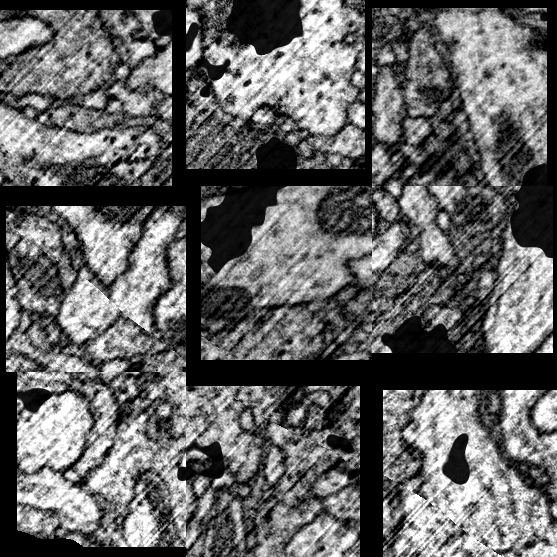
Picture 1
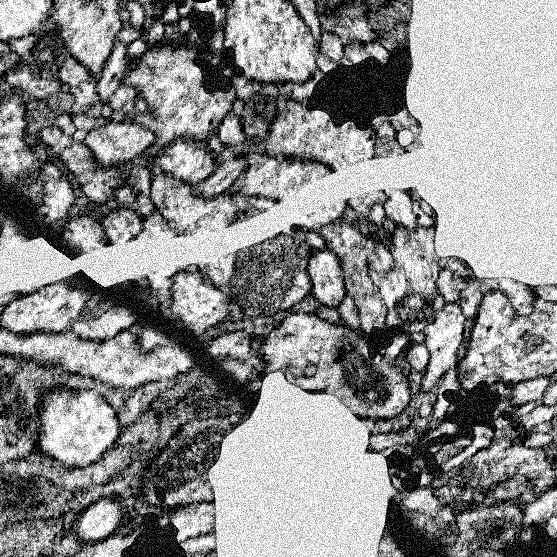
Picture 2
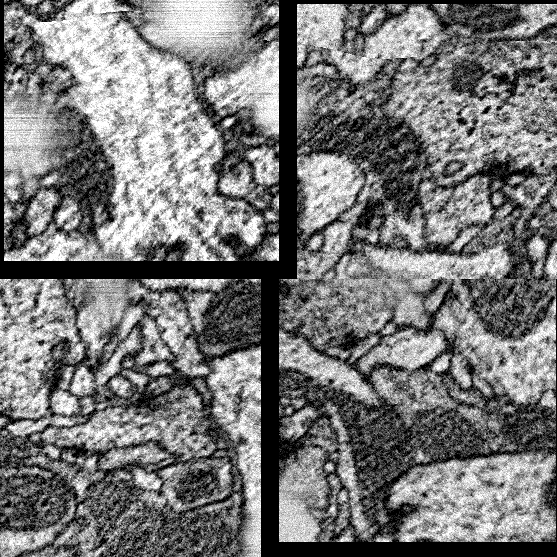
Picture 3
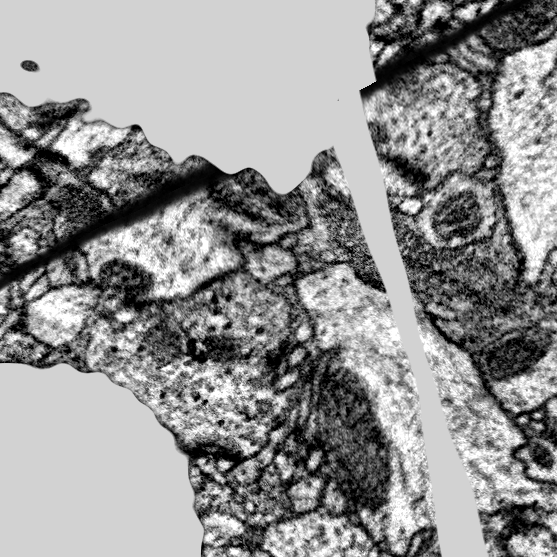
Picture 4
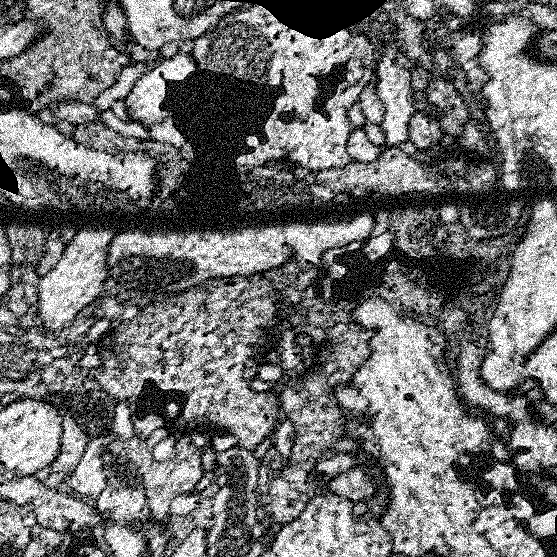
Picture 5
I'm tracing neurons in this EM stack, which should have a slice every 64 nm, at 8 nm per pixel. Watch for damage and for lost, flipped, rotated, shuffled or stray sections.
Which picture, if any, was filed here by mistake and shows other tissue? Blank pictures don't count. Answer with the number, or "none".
2

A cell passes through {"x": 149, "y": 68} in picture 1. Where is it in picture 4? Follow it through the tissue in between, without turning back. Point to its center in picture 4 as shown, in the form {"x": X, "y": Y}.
{"x": 97, "y": 131}

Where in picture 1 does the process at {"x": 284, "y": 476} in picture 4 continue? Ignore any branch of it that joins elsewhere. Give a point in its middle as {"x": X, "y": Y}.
{"x": 274, "y": 465}

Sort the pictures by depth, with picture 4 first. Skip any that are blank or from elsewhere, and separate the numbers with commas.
4, 3, 5, 1

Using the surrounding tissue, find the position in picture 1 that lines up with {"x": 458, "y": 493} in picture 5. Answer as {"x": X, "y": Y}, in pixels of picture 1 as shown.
{"x": 493, "y": 533}

